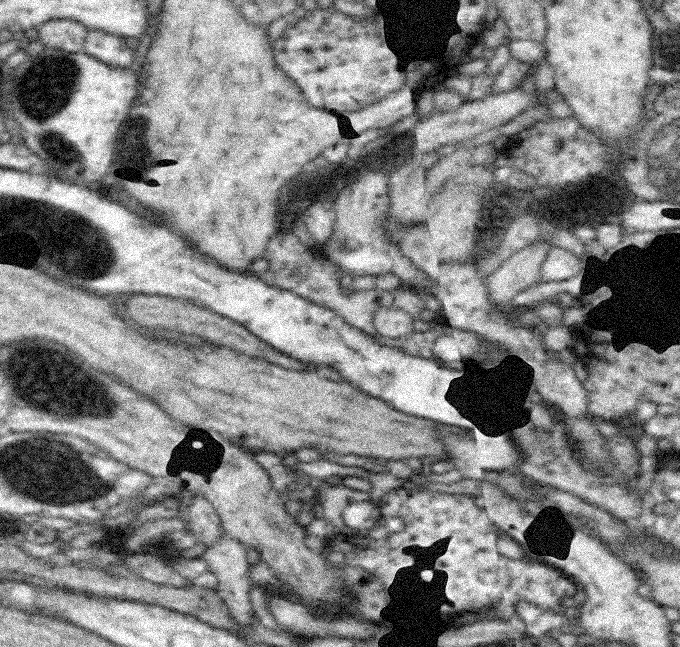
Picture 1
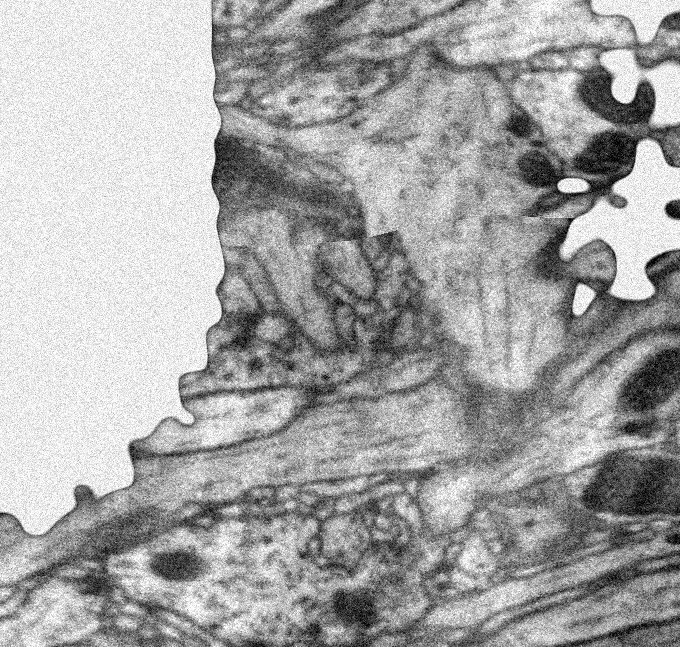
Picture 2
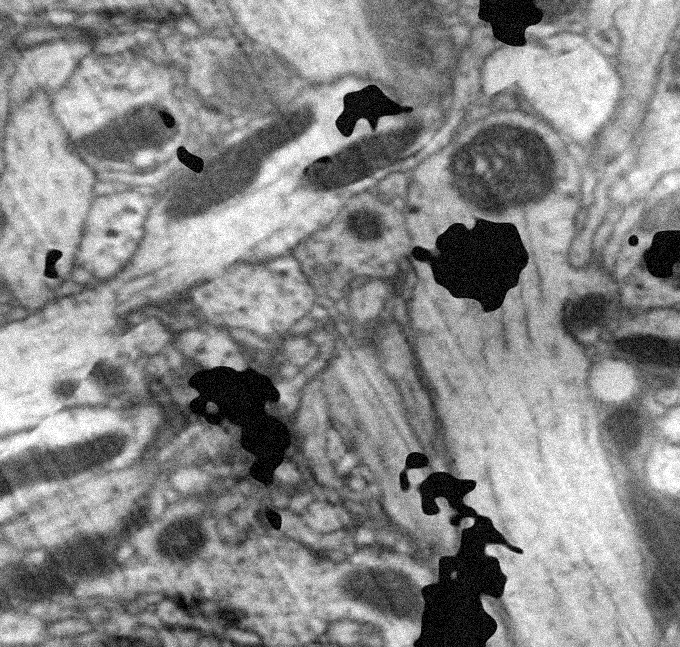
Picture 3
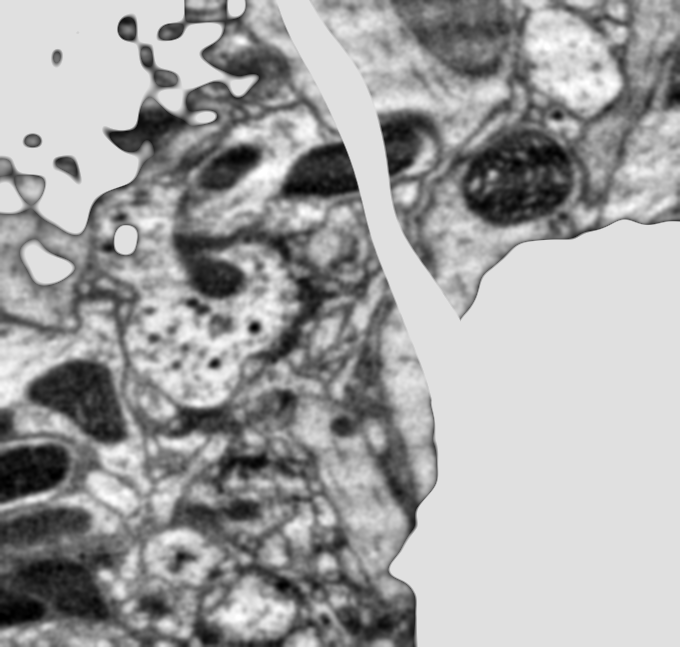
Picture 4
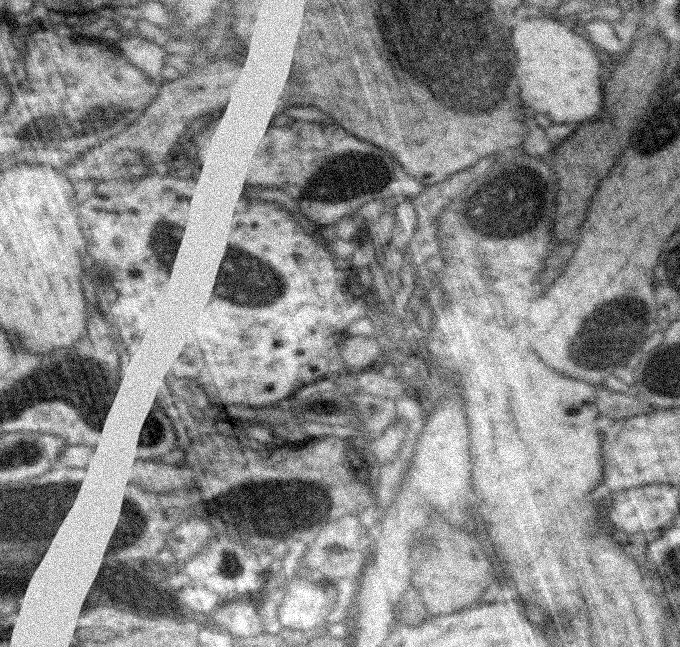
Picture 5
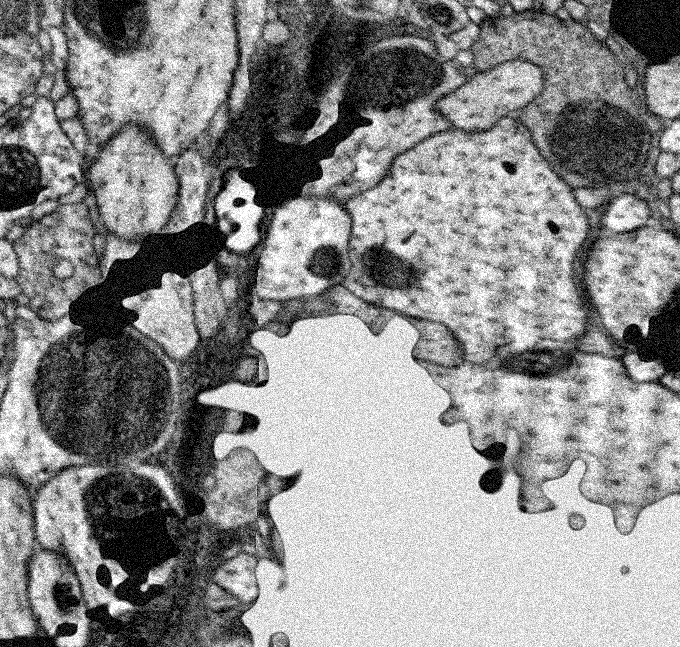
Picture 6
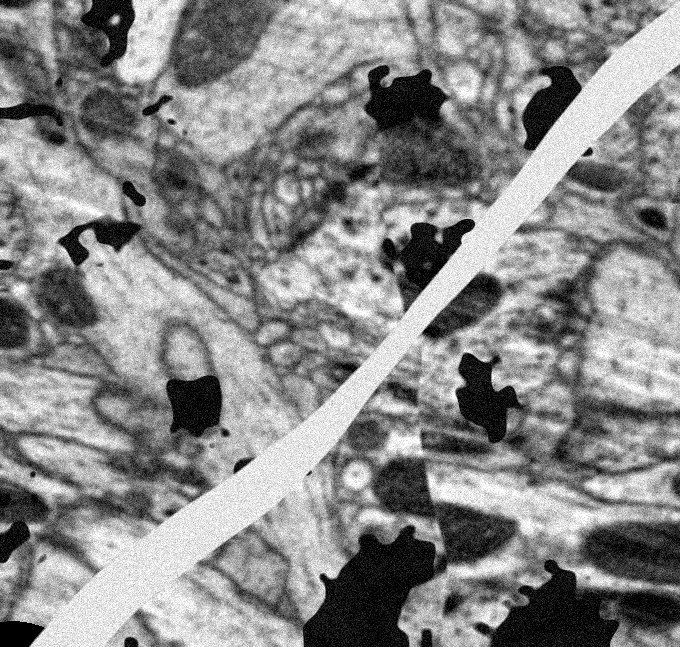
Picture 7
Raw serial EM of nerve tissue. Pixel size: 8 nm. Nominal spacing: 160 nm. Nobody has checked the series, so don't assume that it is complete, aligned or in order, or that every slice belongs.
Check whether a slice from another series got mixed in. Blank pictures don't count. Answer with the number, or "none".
6

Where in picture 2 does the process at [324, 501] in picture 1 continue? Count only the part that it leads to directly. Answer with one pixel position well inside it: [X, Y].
[345, 539]

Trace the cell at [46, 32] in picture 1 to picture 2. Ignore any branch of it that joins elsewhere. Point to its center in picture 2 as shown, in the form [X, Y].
[586, 59]

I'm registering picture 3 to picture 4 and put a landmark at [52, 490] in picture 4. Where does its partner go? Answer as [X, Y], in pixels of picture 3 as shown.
[83, 472]

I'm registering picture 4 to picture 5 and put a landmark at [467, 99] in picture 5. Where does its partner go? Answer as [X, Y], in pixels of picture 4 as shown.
[478, 76]

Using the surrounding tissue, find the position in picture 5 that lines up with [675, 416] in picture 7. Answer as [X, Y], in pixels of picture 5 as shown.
[11, 378]

